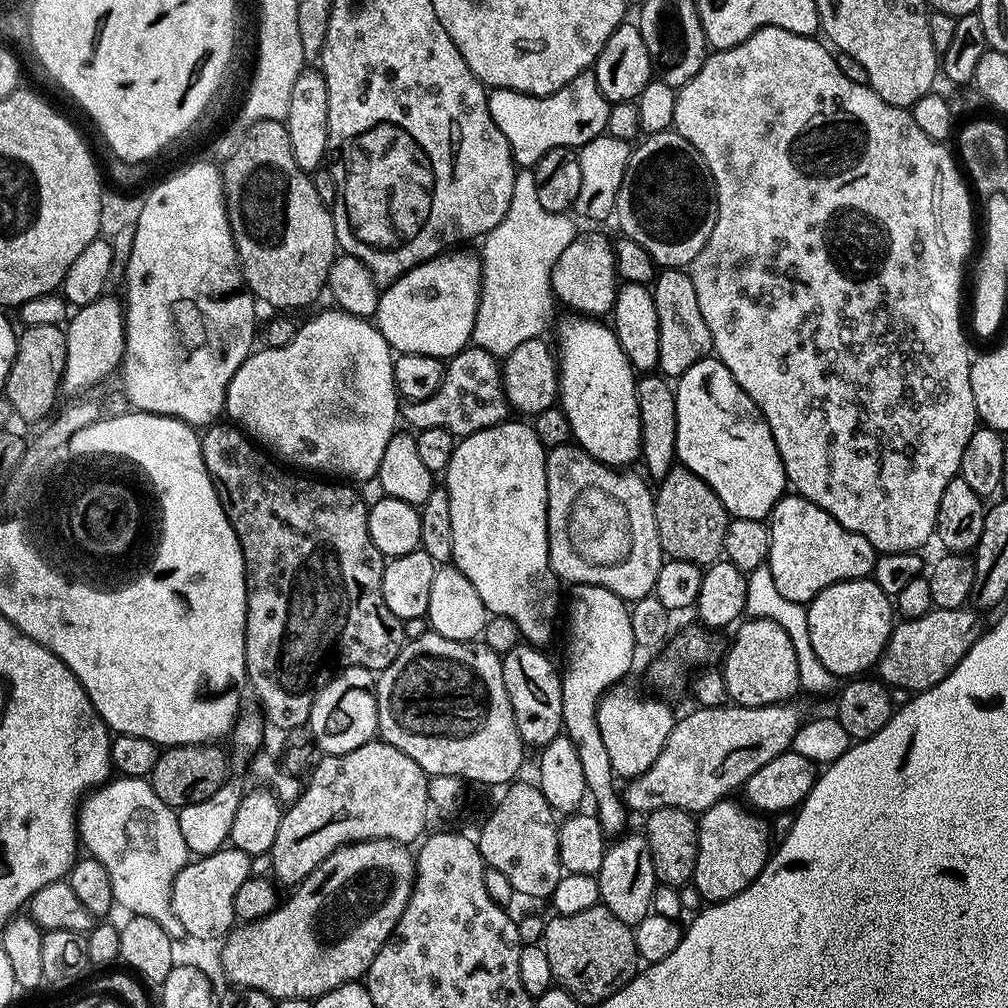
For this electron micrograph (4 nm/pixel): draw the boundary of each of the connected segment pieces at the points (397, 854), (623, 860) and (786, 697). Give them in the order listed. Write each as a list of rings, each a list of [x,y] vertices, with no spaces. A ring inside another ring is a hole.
[[[360,840],[334,850],[308,877],[291,889],[292,897],[260,920],[241,923],[224,936],[220,948],[220,968],[229,985],[262,990],[279,1002],[286,998],[313,1001],[343,984],[359,981],[392,936],[416,881],[413,853],[393,840]]]
[[[629,831],[621,835],[617,844],[609,843],[604,849],[602,866],[597,873],[600,901],[616,918],[627,925],[636,926],[651,913],[653,890],[657,888],[654,862],[644,834]]]
[[[766,618],[745,619],[737,625],[736,630],[734,642],[721,669],[729,699],[735,705],[744,706],[774,705],[791,701],[801,687],[796,652],[790,637],[776,622]]]

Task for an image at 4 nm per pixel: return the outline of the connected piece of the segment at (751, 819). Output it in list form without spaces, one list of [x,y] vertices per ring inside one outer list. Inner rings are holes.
[[[725,798],[699,813],[697,828],[697,856],[691,883],[695,884],[701,901],[719,902],[734,898],[758,878],[770,855],[770,828],[759,820],[751,807],[735,804]]]

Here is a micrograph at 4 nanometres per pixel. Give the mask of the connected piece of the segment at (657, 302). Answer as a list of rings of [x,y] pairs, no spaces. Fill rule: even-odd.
[[[665,268],[655,277],[652,288],[654,306],[658,310],[658,368],[665,377],[679,378],[712,352],[712,335],[702,309],[698,307],[698,294],[694,294],[691,275],[682,268]]]

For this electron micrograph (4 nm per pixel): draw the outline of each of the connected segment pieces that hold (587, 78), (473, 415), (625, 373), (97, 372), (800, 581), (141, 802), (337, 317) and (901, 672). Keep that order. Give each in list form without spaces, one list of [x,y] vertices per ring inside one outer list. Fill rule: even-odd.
[[[585,70],[566,86],[549,96],[527,96],[509,88],[494,88],[488,93],[490,118],[506,134],[512,159],[520,166],[535,166],[544,155],[555,148],[579,150],[586,142],[606,132],[609,103],[598,90],[595,71]]]
[[[469,346],[445,365],[443,382],[430,398],[407,401],[400,410],[401,417],[415,431],[422,429],[445,429],[457,438],[481,432],[484,428],[507,419],[510,414],[504,397],[500,376],[501,365],[497,357],[481,348]],[[508,415],[508,416],[507,416]]]
[[[584,314],[569,317],[555,325],[555,343],[560,365],[558,404],[570,418],[573,441],[610,468],[620,470],[635,465],[632,463],[637,463],[640,455],[637,373],[607,323]]]
[[[111,294],[98,297],[94,302],[79,305],[69,315],[63,329],[65,334],[66,356],[62,381],[62,392],[68,398],[76,398],[87,388],[104,380],[112,371],[119,369],[124,362],[124,342],[126,339],[126,308]]]
[[[785,494],[772,507],[770,550],[767,566],[783,598],[809,605],[813,598],[832,583],[871,577],[878,555],[876,547],[862,534],[846,530],[826,510],[799,494]]]
[[[117,777],[111,779],[108,783],[101,785],[99,788],[90,792],[82,801],[77,813],[77,833],[81,845],[88,848],[87,853],[96,860],[102,862],[104,867],[107,868],[107,873],[110,874],[110,886],[114,886],[114,898],[116,899],[116,904],[119,907],[125,908],[125,913],[134,916],[145,916],[146,918],[154,918],[154,922],[158,922],[158,926],[162,926],[162,930],[166,930],[166,934],[174,942],[179,941],[179,936],[183,937],[185,935],[182,923],[175,917],[174,910],[171,904],[171,892],[174,886],[175,876],[184,868],[184,865],[189,861],[190,851],[188,850],[184,839],[182,838],[182,833],[180,831],[180,826],[177,820],[177,811],[173,808],[166,806],[162,802],[158,794],[154,793],[151,783],[144,779],[143,777]]]
[[[341,310],[333,311],[320,312],[313,320],[308,320],[305,324],[301,323],[297,327],[294,338],[286,346],[278,346],[277,348],[264,346],[261,347],[261,352],[260,349],[253,351],[230,382],[226,416],[233,425],[243,429],[261,449],[267,450],[277,461],[283,462],[285,465],[293,464],[296,467],[293,469],[303,470],[308,474],[329,472],[332,475],[329,477],[343,478],[348,482],[359,482],[369,480],[370,477],[379,473],[382,454],[386,454],[386,442],[390,442],[390,438],[398,428],[398,425],[396,425],[396,420],[398,422],[398,403],[396,404],[398,393],[394,382],[394,370],[392,369],[394,350],[388,345],[386,338],[382,338],[380,329],[376,327],[371,319],[364,319]]]
[[[932,606],[920,617],[901,619],[893,627],[884,652],[880,655],[879,679],[889,689],[905,688],[909,694],[925,692],[938,686],[938,682],[942,682],[942,678],[946,678],[946,674],[950,674],[950,670],[954,670],[958,662],[962,662],[962,658],[971,650],[973,642],[980,639],[985,631],[986,624],[980,621],[980,616],[979,611],[968,606],[963,608]]]

